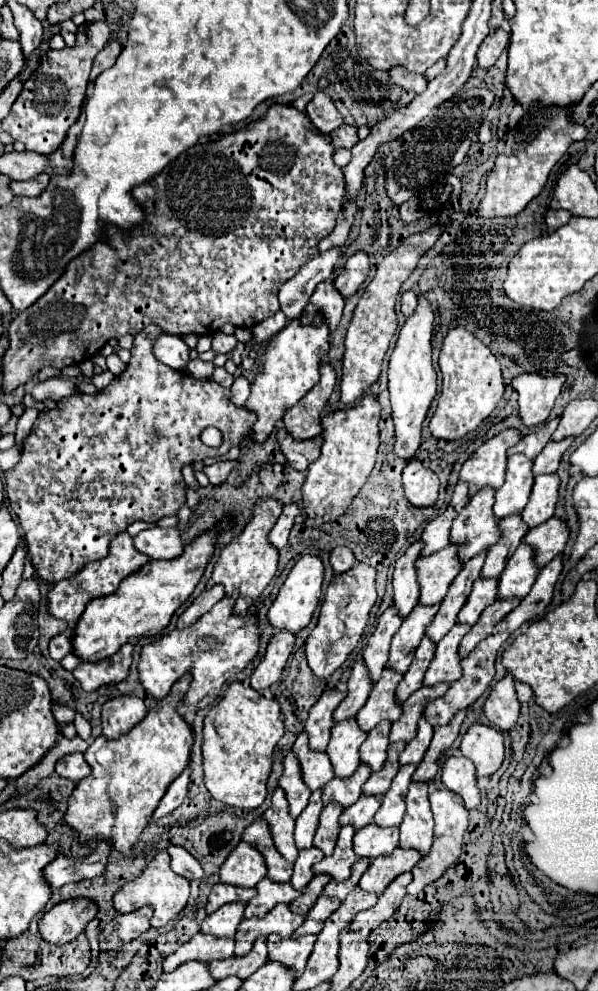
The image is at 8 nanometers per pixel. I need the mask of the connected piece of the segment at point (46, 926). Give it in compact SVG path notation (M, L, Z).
M72 898L56 904L48 910L38 922L40 934L50 944L66 944L72 942L90 920L98 914L98 906L88 898Z

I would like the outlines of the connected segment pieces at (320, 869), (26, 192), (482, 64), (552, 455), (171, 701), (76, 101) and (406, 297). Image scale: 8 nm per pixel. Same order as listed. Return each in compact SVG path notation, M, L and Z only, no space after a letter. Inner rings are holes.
M344 826L340 830L334 854L314 864L314 874L330 874L332 880L346 880L350 876L350 866L356 860L356 854L352 850L354 832L354 826Z
M38 174L38 178L32 178L32 180L26 180L26 182L12 182L10 188L16 196L40 196L46 186L50 182L50 176L48 174Z
M496 28L490 30L490 34L484 38L482 46L478 48L478 68L490 68L496 64L500 54L508 48L508 30Z
M568 436L564 440L558 440L558 442L550 440L546 444L546 448L534 458L534 468L532 468L534 476L538 476L538 474L554 474L558 470L562 454L574 444L574 440L576 438L572 438L572 436Z
M184 674L172 686L170 694L164 700L158 700L158 704L148 710L144 720L122 734L118 740L100 736L86 750L86 762L90 764L92 772L78 782L68 800L66 812L66 822L76 832L80 832L82 844L88 844L90 840L112 840L112 846L116 850L130 854L130 848L148 826L152 812L166 794L168 786L188 768L194 732L176 712L176 708L182 696L188 692L190 680L190 674ZM102 746L108 746L114 752L114 760L108 766L102 766L96 760L96 752Z
M88 22L86 26L80 26L76 30L76 44L72 48L66 46L62 50L44 52L38 70L24 84L18 100L12 106L10 116L2 120L4 132L8 132L14 140L20 140L30 152L46 156L58 150L70 126L80 116L82 102L86 98L92 60L108 44L108 40L110 40L110 30L106 22Z
M404 292L402 294L402 312L404 312L404 316L410 316L414 310L416 310L416 306L418 306L418 294L416 292Z

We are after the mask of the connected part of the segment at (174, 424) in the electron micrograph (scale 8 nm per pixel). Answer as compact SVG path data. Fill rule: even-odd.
M146 326L134 336L132 358L126 370L116 376L106 390L94 396L76 392L60 400L54 410L40 412L30 436L22 444L20 462L4 474L10 508L18 516L24 532L28 558L36 576L52 586L80 572L86 562L106 558L110 540L132 522L158 522L164 516L176 514L176 510L186 504L182 466L202 462L208 456L222 456L250 434L254 414L234 406L228 400L228 388L222 388L214 380L196 380L184 370L170 370L170 366L158 364L152 354L152 344L160 334L162 330L158 330L158 326ZM208 426L216 426L222 432L222 446L210 448L200 440L202 430Z

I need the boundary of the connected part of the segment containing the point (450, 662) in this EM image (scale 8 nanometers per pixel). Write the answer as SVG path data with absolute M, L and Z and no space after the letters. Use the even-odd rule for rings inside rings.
M456 624L440 642L434 654L434 660L430 662L426 676L424 676L424 686L434 686L438 682L456 682L462 676L462 666L460 666L460 656L458 656L458 644L464 638L464 634L470 632L468 624Z

